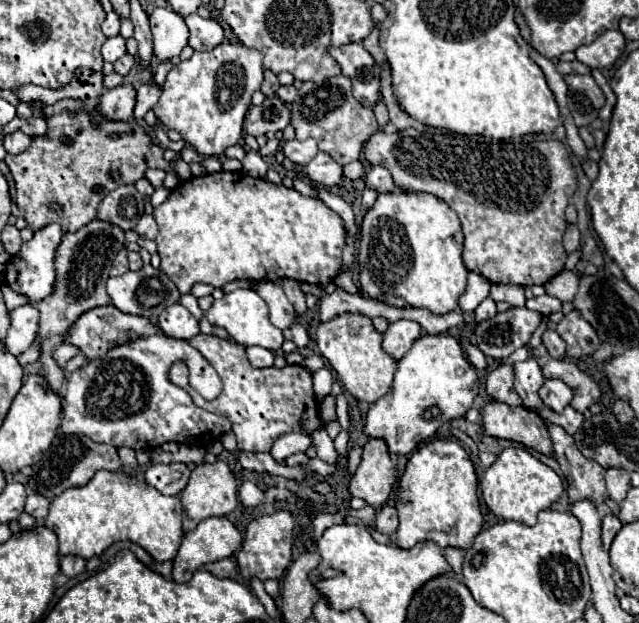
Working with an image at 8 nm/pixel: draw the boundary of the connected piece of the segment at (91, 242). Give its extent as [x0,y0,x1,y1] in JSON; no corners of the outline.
[35,221,125,391]

